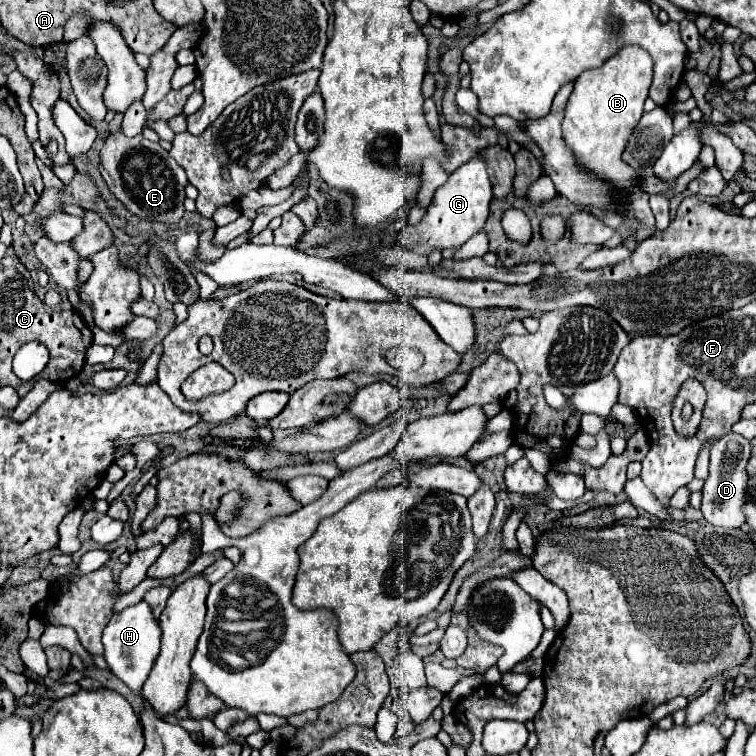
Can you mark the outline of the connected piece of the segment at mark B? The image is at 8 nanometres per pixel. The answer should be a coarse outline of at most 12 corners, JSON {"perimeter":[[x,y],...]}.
{"perimeter":[[619,48],[583,72],[565,108],[567,146],[635,198],[621,152],[643,116],[653,60]]}

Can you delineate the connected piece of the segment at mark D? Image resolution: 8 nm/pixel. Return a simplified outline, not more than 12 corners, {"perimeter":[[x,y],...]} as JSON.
{"perimeter":[[729,434],[711,446],[701,512],[741,528],[751,444]]}

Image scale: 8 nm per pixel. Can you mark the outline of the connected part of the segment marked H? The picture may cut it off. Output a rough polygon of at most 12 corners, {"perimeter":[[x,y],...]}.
{"perimeter":[[145,602],[103,630],[107,668],[135,694],[159,654]]}

